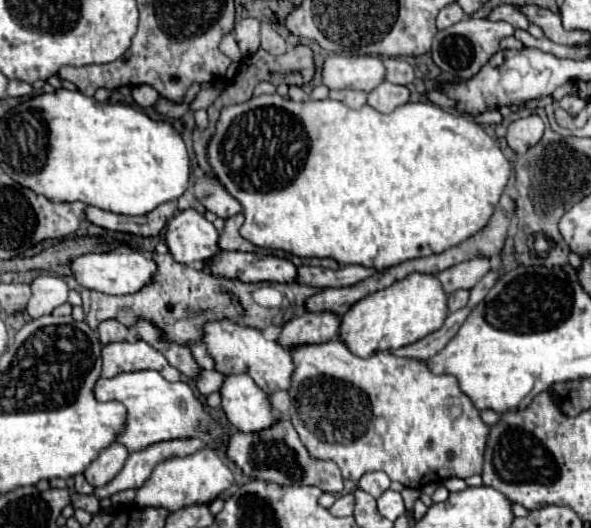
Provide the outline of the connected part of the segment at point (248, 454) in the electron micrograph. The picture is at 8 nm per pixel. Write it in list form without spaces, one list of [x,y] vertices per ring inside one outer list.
[[[280,416],[270,428],[260,432],[234,432],[226,444],[226,456],[242,470],[242,474],[250,480],[260,480],[278,486],[316,486],[322,492],[342,494],[344,480],[340,476],[338,466],[330,460],[316,460],[310,456],[306,446],[300,442],[298,432],[286,416]]]

